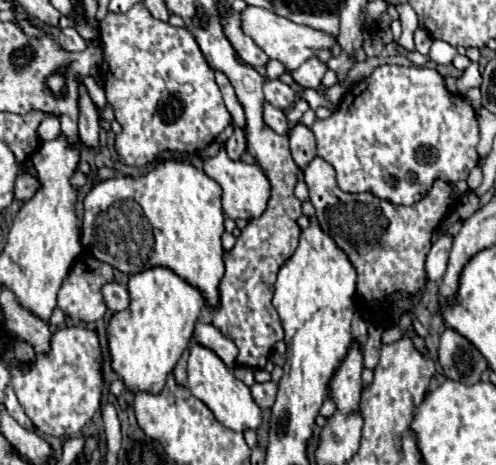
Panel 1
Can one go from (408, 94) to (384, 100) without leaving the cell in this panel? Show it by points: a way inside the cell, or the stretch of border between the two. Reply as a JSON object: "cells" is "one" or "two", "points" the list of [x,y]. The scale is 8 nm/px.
{"cells":"one","points":[[396,98]]}

